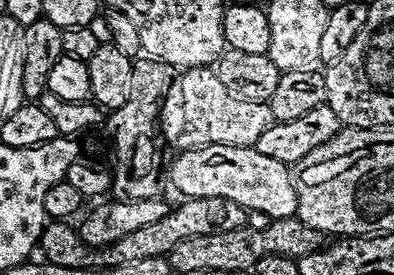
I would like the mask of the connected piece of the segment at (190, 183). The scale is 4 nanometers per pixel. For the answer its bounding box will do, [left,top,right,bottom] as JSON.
[167,146,297,220]

